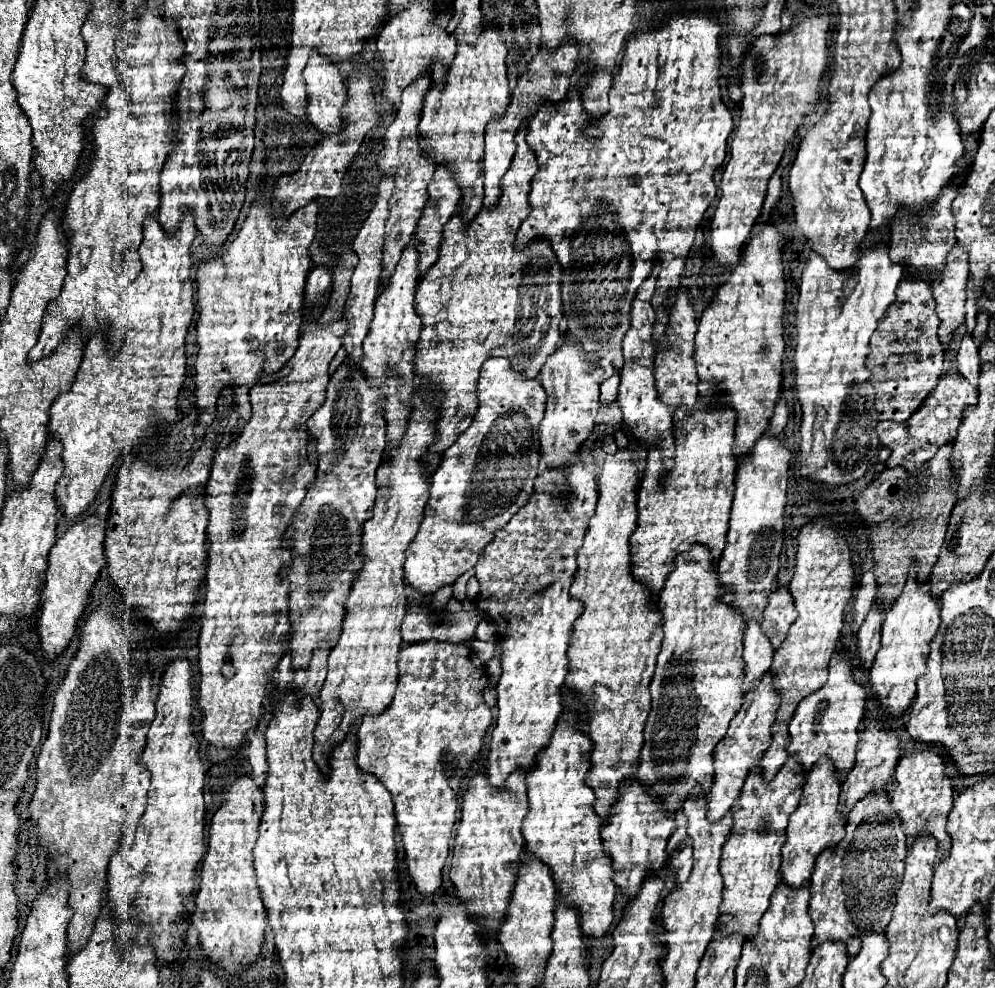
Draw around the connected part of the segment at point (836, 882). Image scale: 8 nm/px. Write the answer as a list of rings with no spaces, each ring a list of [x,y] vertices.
[[[883,791],[871,793],[861,799],[851,813],[847,815],[847,835],[837,845],[837,849],[827,849],[817,857],[815,871],[811,877],[811,901],[809,901],[809,915],[815,923],[815,937],[811,947],[825,941],[843,941],[849,943],[853,937],[863,937],[865,933],[883,933],[893,917],[895,893],[901,887],[903,871],[905,871],[905,857],[907,857],[907,843],[905,833],[895,817],[895,811],[889,805],[889,799]]]

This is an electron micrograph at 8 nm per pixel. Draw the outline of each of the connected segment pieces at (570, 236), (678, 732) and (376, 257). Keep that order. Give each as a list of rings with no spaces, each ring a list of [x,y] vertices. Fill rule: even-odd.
[[[695,11],[695,13],[677,13],[677,15],[671,15],[671,17],[665,17],[663,19],[665,21],[665,25],[661,27],[661,29],[649,29],[649,31],[637,31],[635,35],[631,35],[629,37],[629,41],[625,43],[625,55],[623,55],[623,61],[621,61],[621,65],[619,65],[619,73],[615,75],[615,79],[613,79],[613,87],[611,87],[611,93],[609,93],[609,103],[611,103],[611,111],[599,121],[599,129],[603,131],[603,137],[601,139],[587,139],[585,135],[583,135],[583,131],[587,129],[587,113],[585,113],[585,109],[583,109],[583,105],[581,105],[581,97],[579,97],[579,93],[581,93],[581,89],[579,87],[575,87],[571,93],[569,93],[569,97],[567,97],[567,101],[563,101],[563,103],[557,103],[557,105],[549,105],[549,103],[545,103],[545,105],[541,105],[539,109],[537,109],[537,113],[535,113],[535,117],[531,119],[531,125],[529,125],[529,133],[527,133],[527,143],[529,143],[529,147],[533,149],[533,153],[537,155],[537,163],[539,163],[539,171],[535,173],[535,177],[533,177],[533,181],[531,181],[531,193],[529,193],[529,205],[531,205],[531,213],[529,213],[529,217],[523,221],[523,225],[519,227],[519,231],[517,231],[517,243],[515,243],[515,247],[527,247],[527,243],[531,243],[531,239],[545,239],[545,241],[549,241],[551,243],[551,247],[553,247],[553,251],[555,251],[555,257],[557,257],[557,261],[559,261],[559,265],[563,267],[563,279],[561,279],[561,299],[563,299],[563,313],[565,313],[565,317],[569,319],[569,321],[565,321],[565,325],[563,325],[563,331],[565,333],[571,333],[571,339],[575,339],[577,343],[583,343],[583,347],[585,347],[585,351],[591,351],[593,355],[595,355],[595,363],[599,365],[599,367],[603,367],[603,379],[601,379],[601,383],[605,381],[605,379],[609,379],[611,375],[615,375],[617,371],[621,371],[623,369],[623,349],[621,349],[621,341],[623,341],[623,335],[629,331],[629,325],[631,325],[631,303],[633,303],[633,299],[635,299],[635,293],[637,293],[637,289],[639,289],[639,285],[651,275],[651,269],[653,269],[653,265],[655,263],[661,263],[663,265],[663,269],[661,269],[661,275],[659,275],[659,281],[661,279],[665,279],[671,287],[673,287],[673,291],[669,291],[669,289],[665,289],[665,291],[657,291],[655,293],[655,299],[653,299],[653,307],[655,309],[669,309],[671,307],[671,303],[675,301],[675,295],[677,295],[677,289],[679,289],[679,277],[681,277],[681,271],[671,271],[671,269],[667,269],[669,265],[669,261],[677,261],[679,263],[679,267],[683,267],[683,263],[685,263],[685,259],[689,257],[689,251],[691,251],[691,247],[693,247],[693,241],[695,241],[695,231],[697,231],[697,227],[699,227],[699,223],[703,221],[703,215],[705,215],[705,211],[709,209],[709,205],[713,203],[713,199],[717,197],[717,185],[713,183],[713,173],[715,173],[715,169],[723,163],[723,159],[725,159],[725,155],[727,155],[727,137],[729,137],[729,133],[731,133],[731,129],[733,129],[733,119],[731,119],[731,113],[729,113],[729,109],[723,105],[723,101],[721,101],[721,91],[719,91],[719,65],[721,65],[721,51],[719,51],[719,23],[717,23],[717,17],[715,17],[715,13],[711,13],[711,11]]]
[[[695,545],[675,559],[675,569],[671,571],[659,595],[659,611],[663,617],[665,637],[661,653],[657,657],[655,675],[649,685],[653,707],[645,725],[645,741],[639,755],[639,769],[635,779],[643,779],[647,783],[647,791],[667,803],[667,811],[671,811],[671,815],[675,815],[683,807],[685,799],[693,795],[695,787],[703,793],[709,793],[713,779],[713,749],[719,739],[723,739],[731,719],[743,705],[741,683],[745,661],[741,653],[745,621],[735,607],[721,603],[719,595],[721,585],[713,569],[709,549],[705,545]]]
[[[383,177],[379,183],[379,195],[377,203],[371,209],[367,221],[363,223],[361,231],[357,233],[357,239],[353,243],[353,251],[359,255],[359,265],[355,267],[353,279],[351,279],[351,293],[345,303],[345,319],[347,319],[347,333],[343,335],[343,347],[347,351],[347,365],[359,365],[363,357],[363,339],[369,331],[373,307],[375,307],[375,295],[379,293],[379,277],[381,277],[381,253],[383,253],[383,233],[385,233],[385,221],[389,215],[387,201],[393,191],[393,177]]]

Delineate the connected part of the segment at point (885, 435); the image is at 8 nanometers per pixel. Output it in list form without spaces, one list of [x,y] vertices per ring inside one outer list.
[[[959,373],[945,375],[937,387],[931,391],[931,395],[923,401],[923,405],[902,423],[893,421],[880,421],[875,427],[881,443],[891,449],[891,455],[887,459],[887,467],[905,467],[909,475],[921,475],[923,465],[937,453],[939,447],[953,443],[957,429],[963,419],[963,411],[969,405],[975,405],[977,391],[975,387]]]

